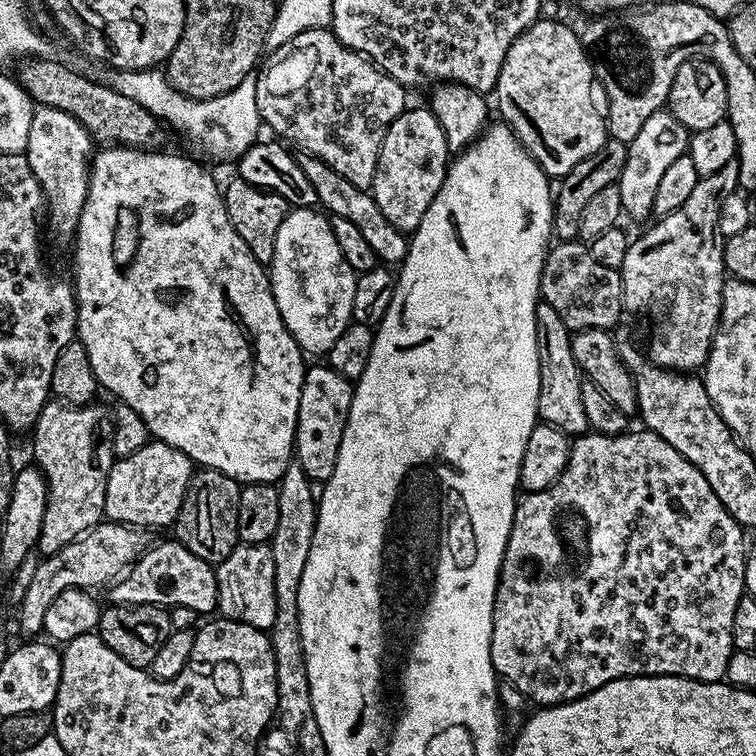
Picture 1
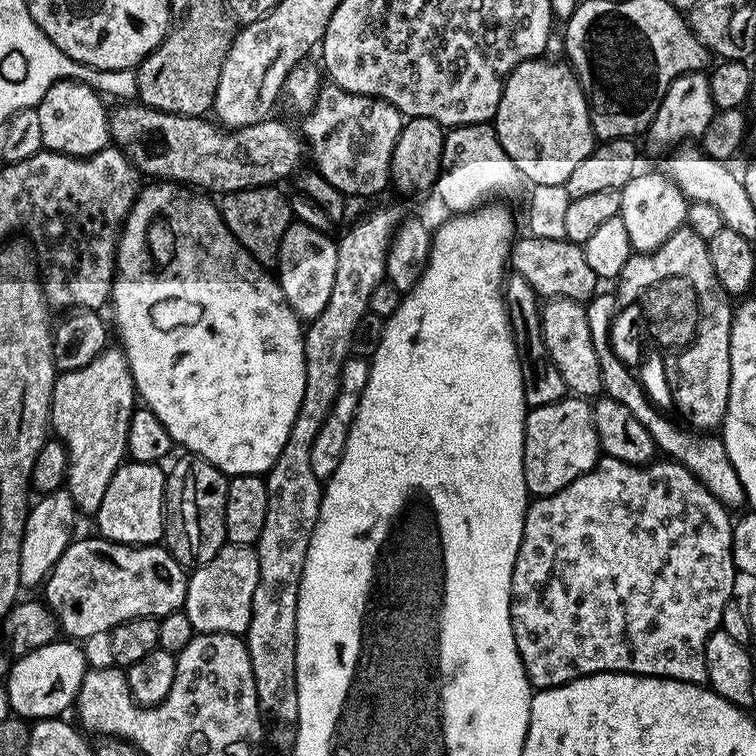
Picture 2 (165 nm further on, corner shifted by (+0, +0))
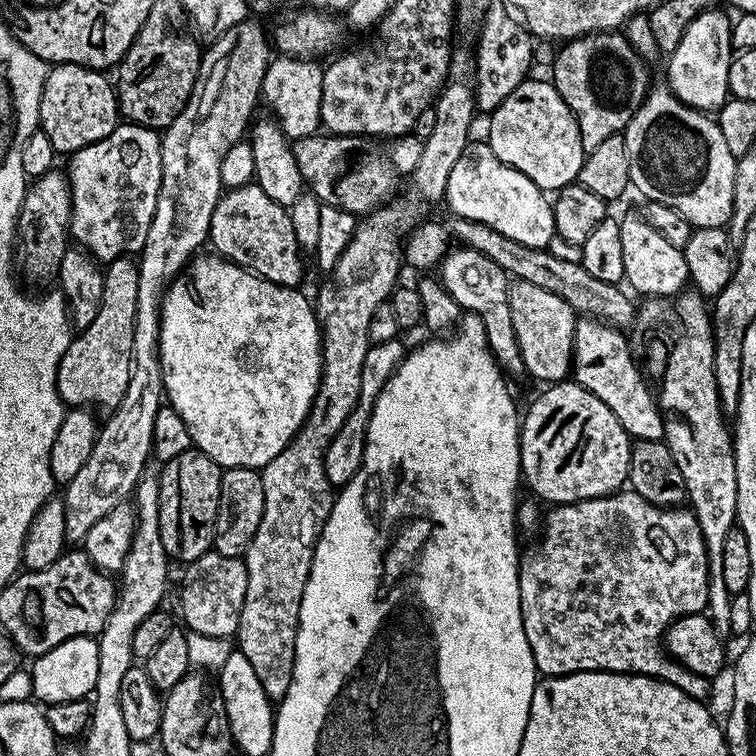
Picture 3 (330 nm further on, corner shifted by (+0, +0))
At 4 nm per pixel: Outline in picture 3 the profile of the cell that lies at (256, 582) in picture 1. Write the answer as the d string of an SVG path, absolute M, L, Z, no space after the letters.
M209 550L185 568L187 570L180 594L185 627L191 632L206 634L207 637L233 637L240 625L242 602L245 601L246 585L249 582L243 559Z

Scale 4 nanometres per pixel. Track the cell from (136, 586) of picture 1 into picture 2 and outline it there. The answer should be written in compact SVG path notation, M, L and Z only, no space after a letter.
M93 534L88 536L85 540L79 540L79 538L73 539L68 548L58 558L56 564L53 566L46 580L42 584L42 599L45 604L48 605L48 609L56 613L56 622L59 631L63 633L65 637L71 638L76 642L85 642L91 636L103 637L105 634L111 632L114 626L118 626L122 622L127 620L133 620L139 616L155 616L157 618L170 614L171 612L181 611L184 607L184 602L187 598L187 584L189 580L189 573L186 571L183 564L179 564L171 554L168 553L167 547L161 546L160 544L115 544L112 540L106 540L101 538L99 535Z

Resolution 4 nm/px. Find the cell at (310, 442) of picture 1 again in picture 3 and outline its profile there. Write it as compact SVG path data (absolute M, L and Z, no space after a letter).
M397 338L390 342L378 342L366 350L366 358L362 361L362 387L358 394L358 402L354 402L354 410L350 410L346 422L342 422L342 430L334 434L330 446L326 446L324 451L326 478L332 483L333 489L343 488L350 482L350 478L354 478L354 474L358 474L358 466L362 466L362 454L366 450L368 423L374 410L374 402L378 394L382 394L382 386L386 386L388 379L396 373L396 365L401 364L406 355L406 347L404 348L402 340Z

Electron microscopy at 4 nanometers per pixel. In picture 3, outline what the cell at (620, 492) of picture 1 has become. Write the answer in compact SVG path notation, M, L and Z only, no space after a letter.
M631 490L612 492L609 496L590 498L573 504L558 504L547 509L539 529L540 541L527 553L520 557L520 609L522 610L522 626L526 634L526 642L530 642L530 650L534 654L536 671L541 677L569 676L579 672L627 672L638 676L655 676L657 680L665 680L667 684L678 686L682 694L690 694L690 698L707 701L709 677L694 674L686 666L673 660L664 647L664 633L679 616L689 616L695 612L703 613L708 607L708 551L702 538L702 530L696 521L696 515L687 507L659 508L646 498Z

